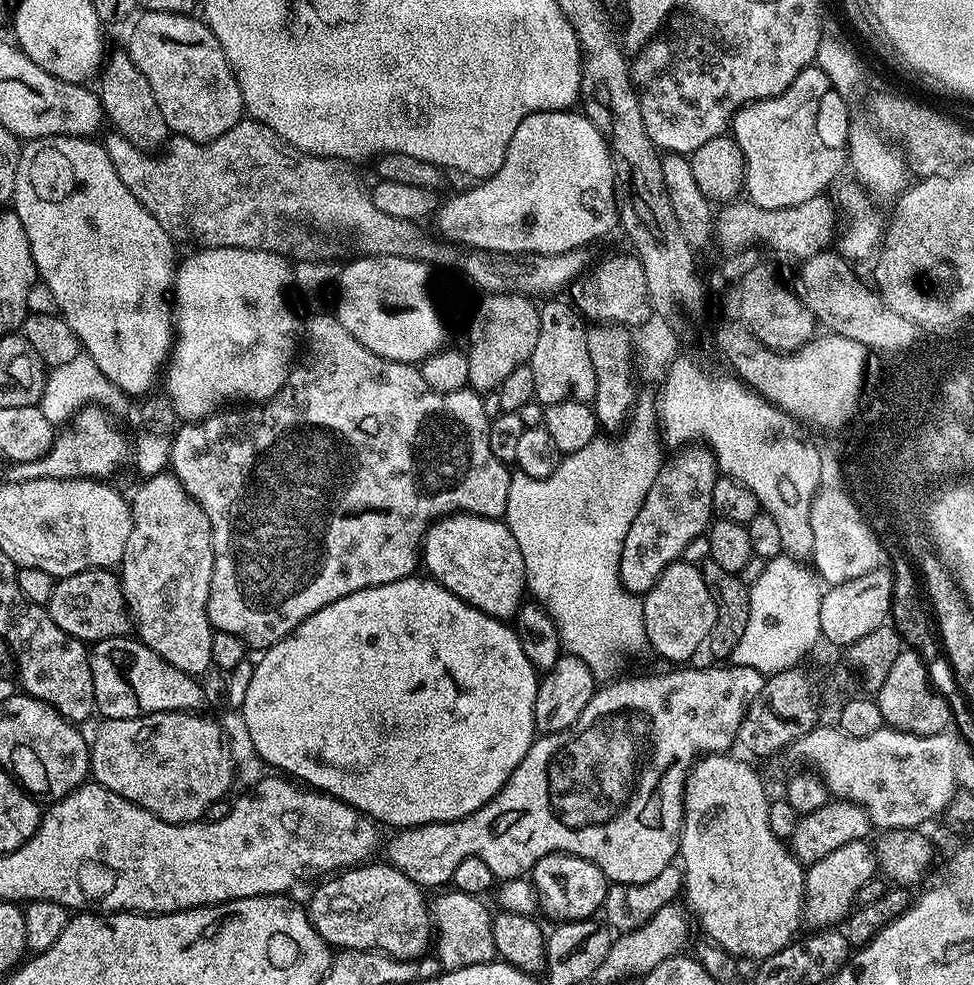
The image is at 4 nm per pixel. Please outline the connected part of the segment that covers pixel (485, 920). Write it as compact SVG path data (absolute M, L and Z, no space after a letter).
M455 890L445 891L434 900L434 952L444 963L445 969L465 968L490 964L497 959L492 933L493 913L488 912L479 896L471 896Z

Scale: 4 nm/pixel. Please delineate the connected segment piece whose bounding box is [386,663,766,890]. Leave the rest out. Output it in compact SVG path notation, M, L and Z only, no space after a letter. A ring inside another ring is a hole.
M741 664L712 666L716 668L688 667L692 666L680 666L672 670L676 672L660 672L657 676L636 676L633 680L613 679L608 682L613 684L597 687L590 702L586 702L586 710L578 714L569 728L558 732L558 746L552 752L562 754L558 754L552 766L550 786L554 806L558 808L562 820L568 824L600 822L618 808L626 794L630 794L630 810L614 824L578 834L562 828L546 812L546 786L540 782L544 780L544 764L550 752L528 752L526 758L518 762L514 774L510 774L502 790L468 816L445 824L420 824L417 828L399 829L388 844L387 863L423 890L443 889L451 881L462 858L471 856L482 858L482 862L486 862L486 866L490 866L492 873L501 881L527 877L538 861L557 854L594 862L594 866L598 866L612 884L641 884L650 882L650 878L658 878L662 870L673 867L680 851L684 787L693 765L709 754L727 753L731 749L728 747L737 743L748 705L760 693L766 679L765 673ZM510 812L514 813L514 818L503 822Z

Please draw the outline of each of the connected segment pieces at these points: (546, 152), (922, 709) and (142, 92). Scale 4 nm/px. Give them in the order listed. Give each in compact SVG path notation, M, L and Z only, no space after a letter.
M576 110L563 112L535 112L521 122L518 130L514 130L514 138L510 138L510 146L506 150L506 158L502 166L494 175L481 179L473 188L457 194L453 200L448 200L439 205L440 216L439 233L448 240L469 246L481 248L487 252L511 252L513 254L548 255L550 253L568 252L583 249L583 244L591 240L600 240L613 227L618 224L618 205L616 202L616 171L612 168L612 154L608 150L608 143L604 135L590 123L588 117Z
M902 650L898 658L894 658L890 674L886 674L886 682L882 682L880 689L874 693L887 727L915 736L938 736L950 724L947 702L934 689L928 688L928 670L929 665L911 650Z
M120 50L113 56L111 53L105 59L98 73L99 80L98 95L104 107L105 117L116 127L113 129L140 152L159 153L170 140L166 118L162 118L162 110L158 110L158 98L154 98L154 90L150 90L150 82L146 82L146 74L142 74L142 70L134 66L127 51Z

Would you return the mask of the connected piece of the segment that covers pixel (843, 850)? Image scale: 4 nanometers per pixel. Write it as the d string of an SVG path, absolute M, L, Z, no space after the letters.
M862 840L846 842L846 846L838 846L838 850L826 854L826 858L807 865L804 874L803 919L807 923L809 920L816 930L839 925L852 912L858 890L862 890L864 883L873 879L877 872L873 845Z

